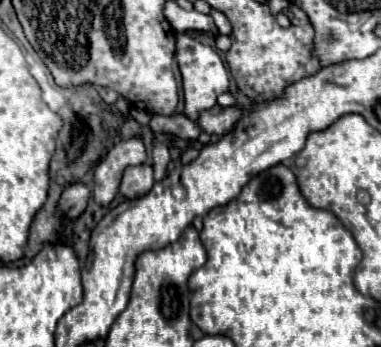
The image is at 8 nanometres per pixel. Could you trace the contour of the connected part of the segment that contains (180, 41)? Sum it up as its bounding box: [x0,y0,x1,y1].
[176,34,228,120]

